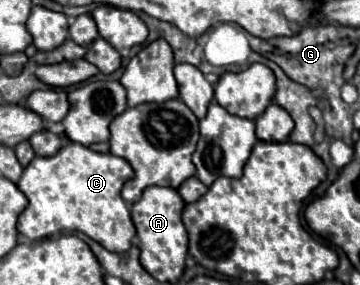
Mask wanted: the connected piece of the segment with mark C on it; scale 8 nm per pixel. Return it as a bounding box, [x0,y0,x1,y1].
[17,143,135,253]

